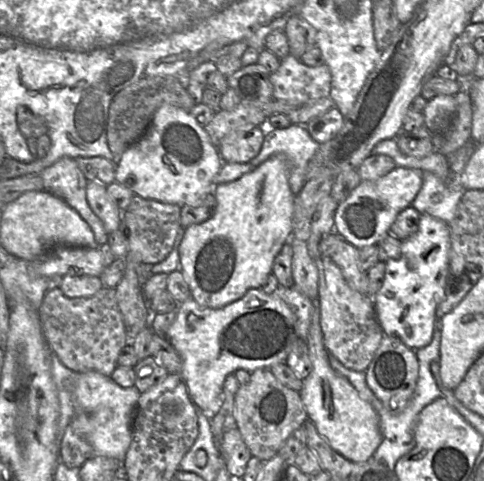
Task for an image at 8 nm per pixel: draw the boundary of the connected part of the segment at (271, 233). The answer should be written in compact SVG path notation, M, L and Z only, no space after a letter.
M274 155L268 158L266 161L256 166L251 172L245 173L240 178L231 182L216 185L212 193L217 201L213 216L205 222L190 225L185 229L183 239L178 249L180 256L180 271L189 286L191 297L200 306L212 309L223 308L228 304L243 298L250 289L260 288L267 277L272 273L275 257L281 251L285 243L293 236L294 194L289 186L289 176L290 168L285 157Z

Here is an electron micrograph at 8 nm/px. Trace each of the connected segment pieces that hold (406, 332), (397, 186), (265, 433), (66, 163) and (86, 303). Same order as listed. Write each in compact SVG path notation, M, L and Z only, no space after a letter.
M421 214L417 232L402 240L401 256L398 259L385 261L384 281L373 296L376 317L385 335L397 336L406 346L413 350L430 344L435 324L439 321L436 317L436 308L445 296L449 254L450 231L447 223L429 214Z
M395 167L377 180L362 180L334 213L334 231L358 249L377 243L388 233L397 215L413 200L422 187L423 171L420 169Z
M262 368L251 372L249 382L240 385L234 397L233 416L237 429L251 455L265 462L274 457L290 434L306 422L307 411L300 392L283 385L269 369Z
M63 157L40 173L44 191L64 200L91 227L98 246L108 242L108 234L101 219L93 212L86 198L88 179L75 160Z
M103 287L91 297L69 298L60 288L47 291L39 307L39 317L44 337L52 353L60 362L76 373L96 371L110 376L117 365L118 356L127 342L127 335L116 299L115 288Z

